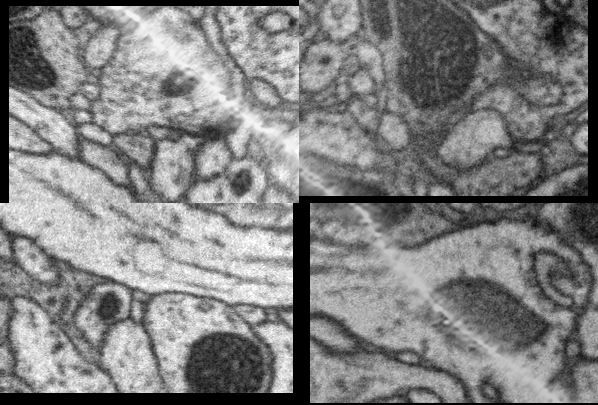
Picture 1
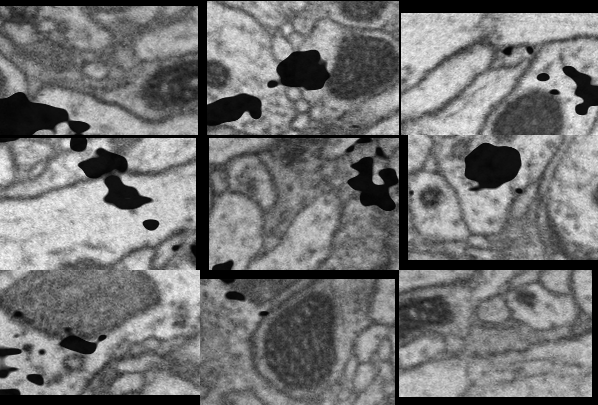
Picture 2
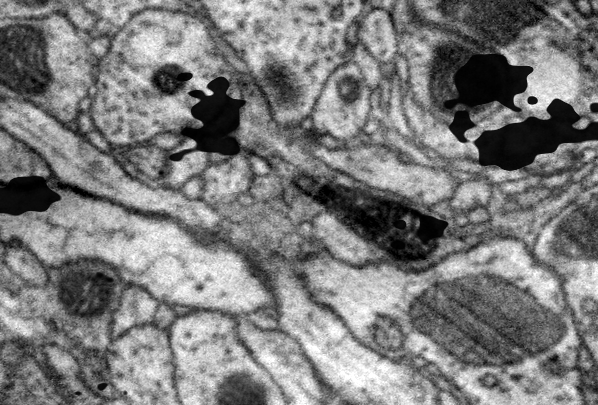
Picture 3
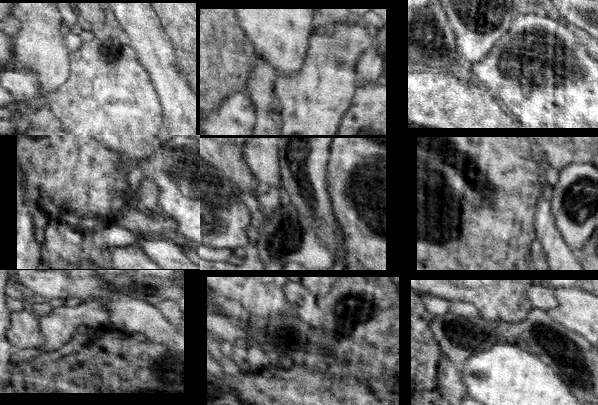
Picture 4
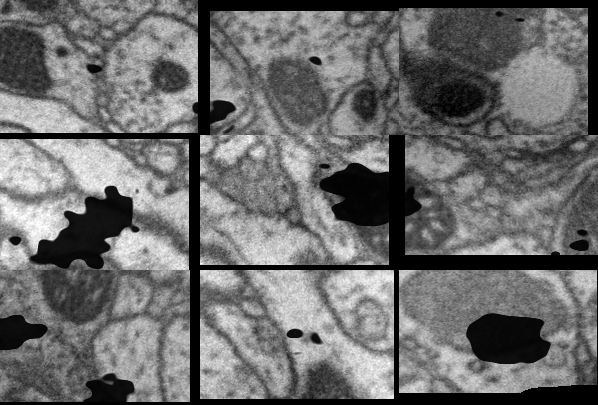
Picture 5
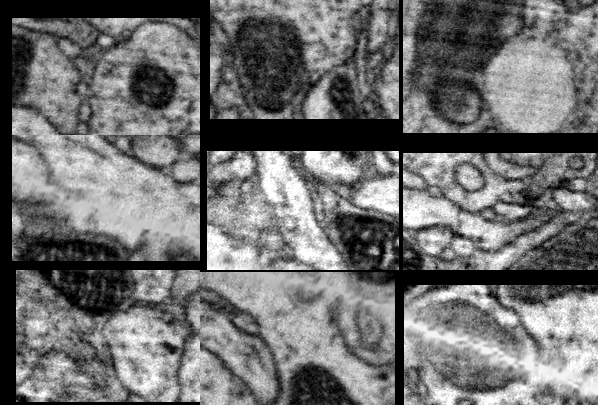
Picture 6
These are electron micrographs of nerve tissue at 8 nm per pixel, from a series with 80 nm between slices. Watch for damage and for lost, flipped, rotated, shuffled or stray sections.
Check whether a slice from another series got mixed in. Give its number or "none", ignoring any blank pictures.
4

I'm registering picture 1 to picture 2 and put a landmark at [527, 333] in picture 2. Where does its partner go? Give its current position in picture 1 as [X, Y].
[226, 204]

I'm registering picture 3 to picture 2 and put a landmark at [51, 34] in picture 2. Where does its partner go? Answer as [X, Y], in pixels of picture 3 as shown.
[518, 182]

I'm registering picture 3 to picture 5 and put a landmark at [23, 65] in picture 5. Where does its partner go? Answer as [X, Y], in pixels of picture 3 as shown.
[21, 64]

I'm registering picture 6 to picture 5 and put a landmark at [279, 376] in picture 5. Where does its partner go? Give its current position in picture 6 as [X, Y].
[272, 390]

